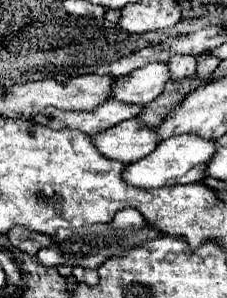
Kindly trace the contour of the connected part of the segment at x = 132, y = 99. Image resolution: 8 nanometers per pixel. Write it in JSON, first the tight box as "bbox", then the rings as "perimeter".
{"bbox":[110,62,170,104],"perimeter":[[[154,62],[150,66],[138,68],[112,84],[110,100],[120,100],[124,104],[146,104],[152,102],[170,80],[168,64]]]}

